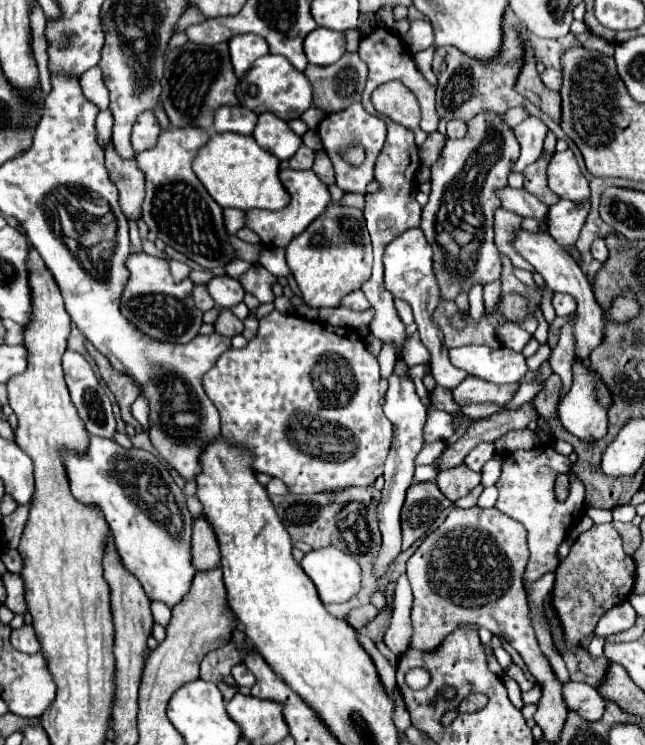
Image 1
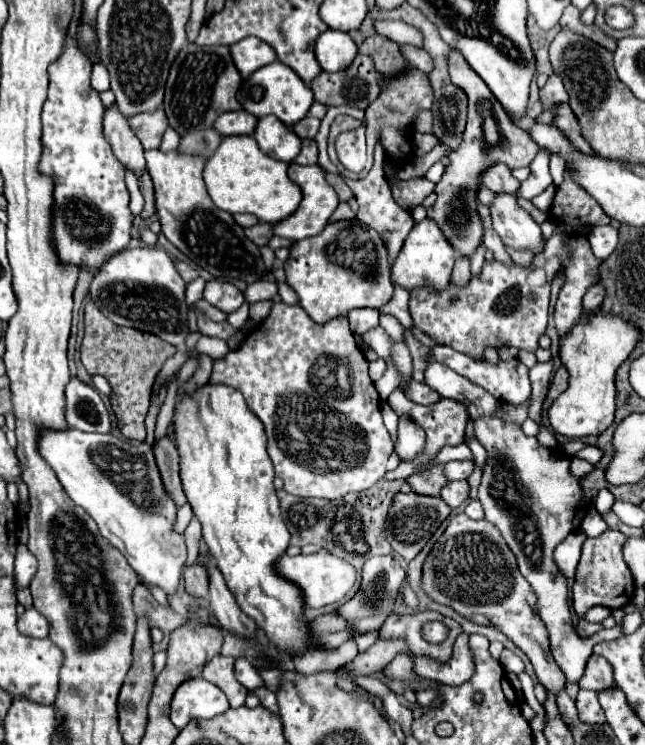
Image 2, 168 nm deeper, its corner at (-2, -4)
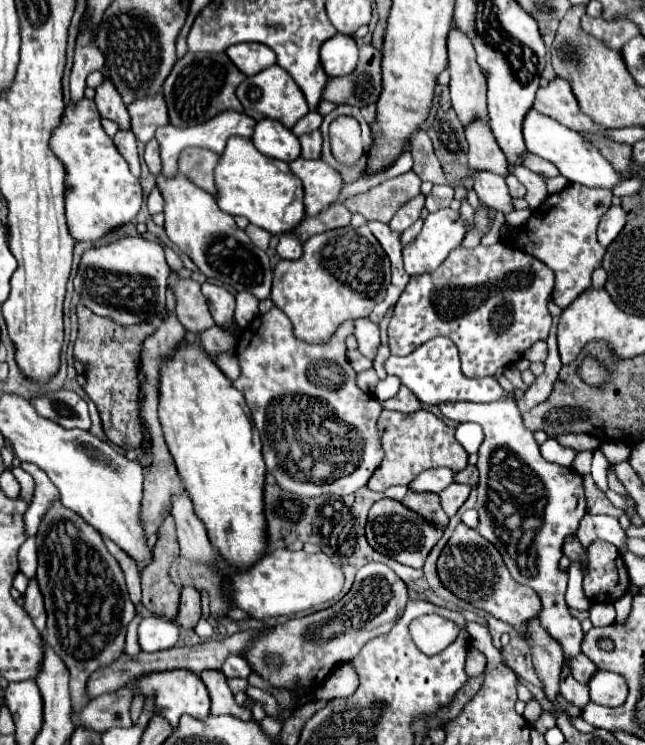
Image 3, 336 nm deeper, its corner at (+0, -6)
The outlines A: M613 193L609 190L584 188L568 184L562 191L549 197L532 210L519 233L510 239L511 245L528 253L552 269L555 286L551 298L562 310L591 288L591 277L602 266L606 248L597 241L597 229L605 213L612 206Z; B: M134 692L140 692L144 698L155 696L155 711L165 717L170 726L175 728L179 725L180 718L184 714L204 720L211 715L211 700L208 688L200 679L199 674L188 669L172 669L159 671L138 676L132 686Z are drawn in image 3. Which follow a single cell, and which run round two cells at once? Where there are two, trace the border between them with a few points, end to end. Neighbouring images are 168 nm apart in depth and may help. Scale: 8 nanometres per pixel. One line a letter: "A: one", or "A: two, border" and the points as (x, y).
A: one
B: one

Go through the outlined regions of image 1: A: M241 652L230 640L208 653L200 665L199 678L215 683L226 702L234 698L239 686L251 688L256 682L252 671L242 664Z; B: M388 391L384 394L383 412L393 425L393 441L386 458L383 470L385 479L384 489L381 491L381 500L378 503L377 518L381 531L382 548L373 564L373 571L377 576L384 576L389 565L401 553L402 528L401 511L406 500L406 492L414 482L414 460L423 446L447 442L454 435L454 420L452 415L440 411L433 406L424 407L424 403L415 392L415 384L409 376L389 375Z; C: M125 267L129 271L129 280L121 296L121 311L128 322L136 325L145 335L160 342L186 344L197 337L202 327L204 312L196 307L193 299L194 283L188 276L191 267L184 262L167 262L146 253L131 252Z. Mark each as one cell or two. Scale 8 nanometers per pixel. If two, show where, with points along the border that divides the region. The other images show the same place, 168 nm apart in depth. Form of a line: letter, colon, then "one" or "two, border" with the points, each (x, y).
A: two, border (241, 663), (236, 664), (230, 670), (231, 677), (239, 685)
B: two, border (427, 409), (425, 411), (425, 423), (422, 427), (422, 441), (425, 444)
C: two, border (169, 262), (168, 268), (172, 275), (178, 280), (187, 278)

